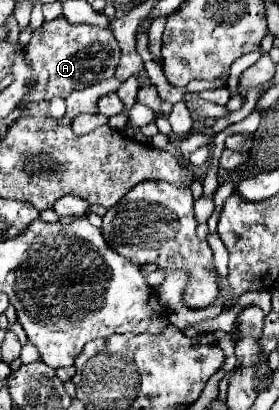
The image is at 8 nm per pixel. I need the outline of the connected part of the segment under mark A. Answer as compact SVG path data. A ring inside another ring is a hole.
M58 16L52 22L44 22L42 28L32 34L30 44L26 46L26 62L34 72L32 78L36 86L30 88L24 102L50 100L54 96L66 98L74 90L84 90L110 78L120 62L120 48L110 28L70 24L64 16Z

